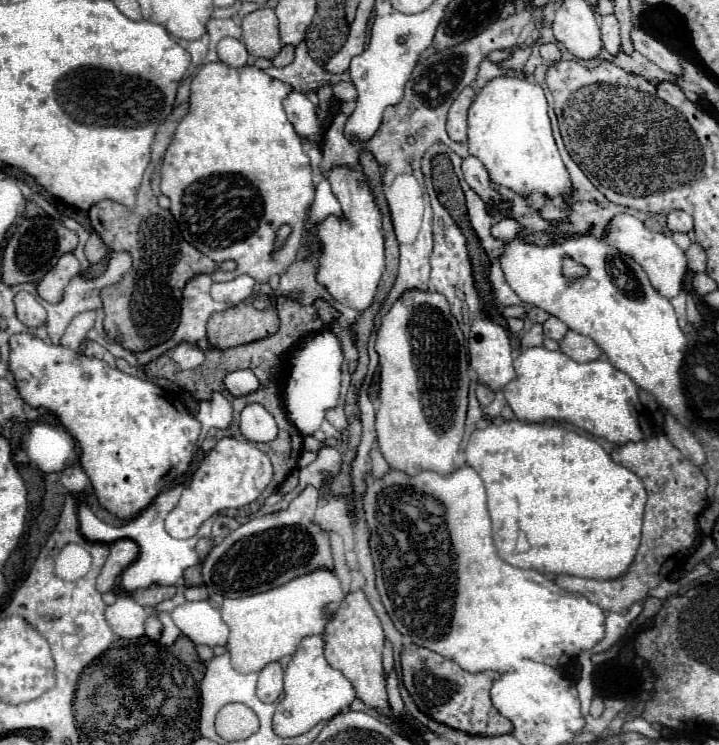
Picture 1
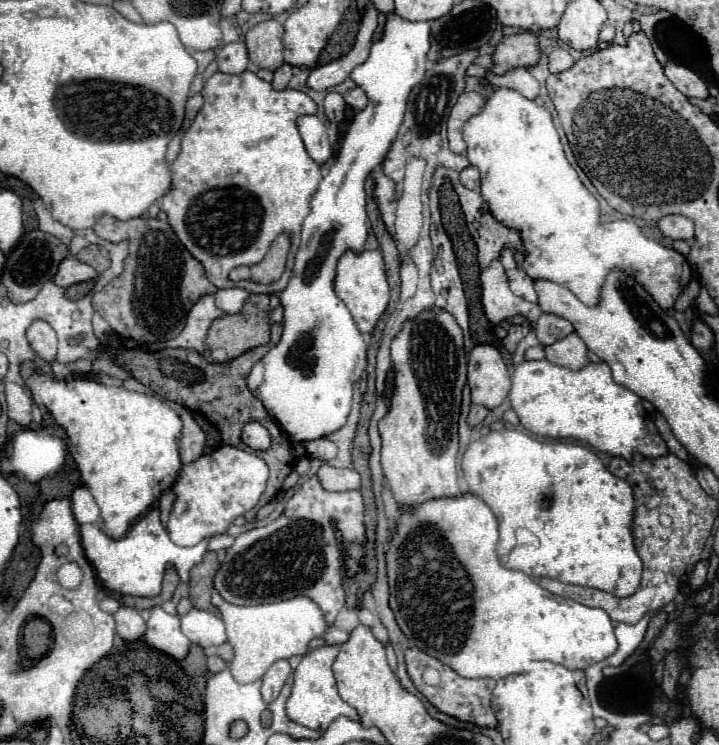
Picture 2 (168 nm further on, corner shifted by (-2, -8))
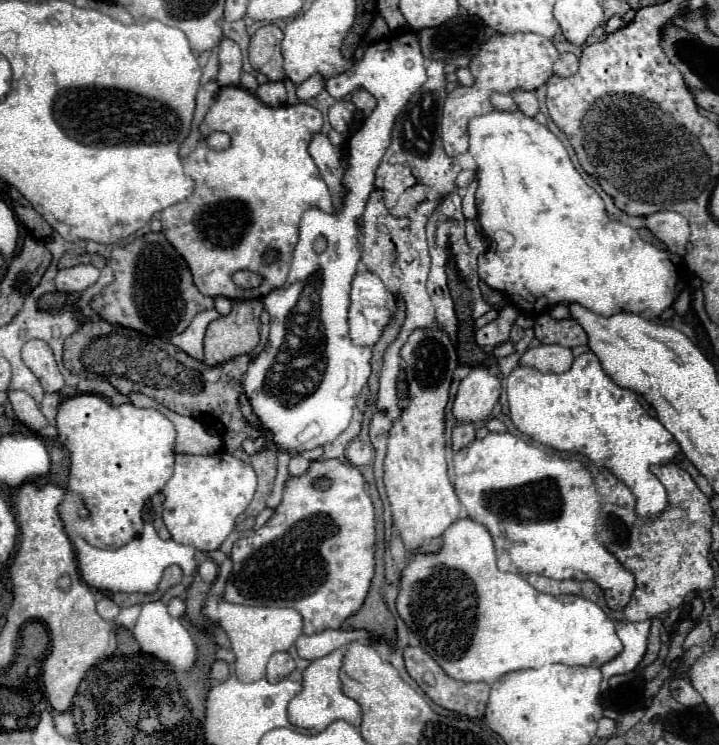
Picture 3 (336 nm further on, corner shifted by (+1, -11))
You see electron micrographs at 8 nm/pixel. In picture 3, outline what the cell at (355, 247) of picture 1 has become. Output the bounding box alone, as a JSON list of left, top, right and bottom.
[350,271,392,347]

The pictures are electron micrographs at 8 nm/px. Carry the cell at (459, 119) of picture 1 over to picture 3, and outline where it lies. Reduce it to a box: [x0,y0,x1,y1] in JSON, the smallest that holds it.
[442,33,560,157]

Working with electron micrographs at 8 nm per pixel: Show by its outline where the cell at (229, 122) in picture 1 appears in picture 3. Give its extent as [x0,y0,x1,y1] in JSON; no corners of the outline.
[160,87,334,299]

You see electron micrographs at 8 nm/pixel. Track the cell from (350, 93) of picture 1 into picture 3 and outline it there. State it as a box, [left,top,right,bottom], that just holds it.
[352,89,376,113]

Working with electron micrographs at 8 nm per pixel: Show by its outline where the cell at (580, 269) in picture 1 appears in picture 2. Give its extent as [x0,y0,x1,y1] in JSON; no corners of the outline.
[463,88,693,310]

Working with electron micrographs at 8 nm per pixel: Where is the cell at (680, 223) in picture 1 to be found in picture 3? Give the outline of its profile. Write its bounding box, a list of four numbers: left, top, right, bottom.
[646,211,690,257]

